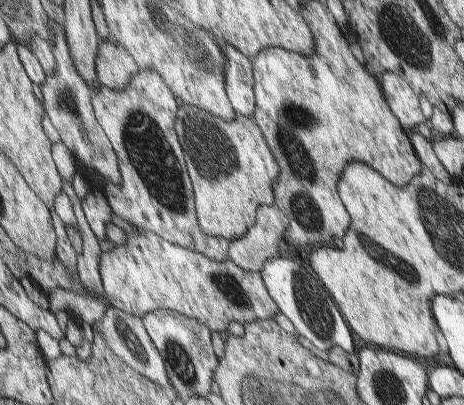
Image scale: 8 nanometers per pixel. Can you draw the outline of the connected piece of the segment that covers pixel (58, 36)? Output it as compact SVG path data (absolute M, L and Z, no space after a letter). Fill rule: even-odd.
M48 16L48 24L50 24L50 43L52 54L56 59L56 70L52 74L48 74L46 82L41 85L42 98L45 105L45 113L52 121L54 128L58 130L61 141L68 147L68 150L75 156L77 162L82 162L92 174L102 176L104 180L120 186L122 184L122 175L117 161L117 151L113 148L108 136L98 119L91 102L91 88L82 76L78 74L70 50L68 50L68 42L66 42L66 34L64 34L64 25L60 25Z

